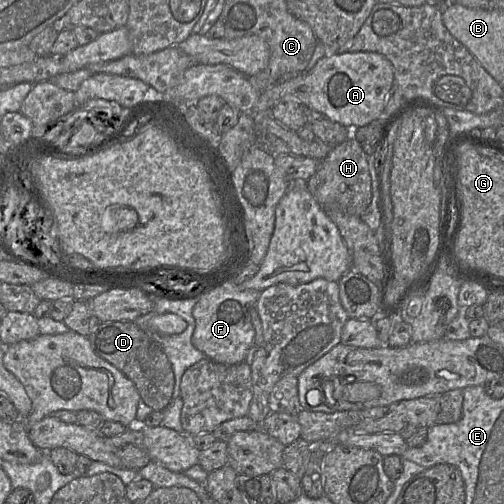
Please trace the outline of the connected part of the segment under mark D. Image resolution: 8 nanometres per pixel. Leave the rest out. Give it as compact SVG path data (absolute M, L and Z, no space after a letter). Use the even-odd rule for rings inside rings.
M134 321L101 322L88 340L94 352L109 362L128 379L140 394L142 401L153 411L164 411L172 400L175 376L168 357L150 333Z

